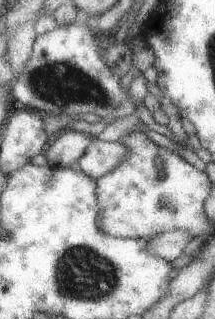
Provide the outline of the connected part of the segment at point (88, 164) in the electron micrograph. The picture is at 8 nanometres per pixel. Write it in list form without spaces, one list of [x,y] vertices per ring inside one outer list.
[[[93,139],[92,144],[87,146],[87,150],[76,163],[83,174],[97,180],[115,170],[123,162],[125,154],[127,148],[120,141]]]

